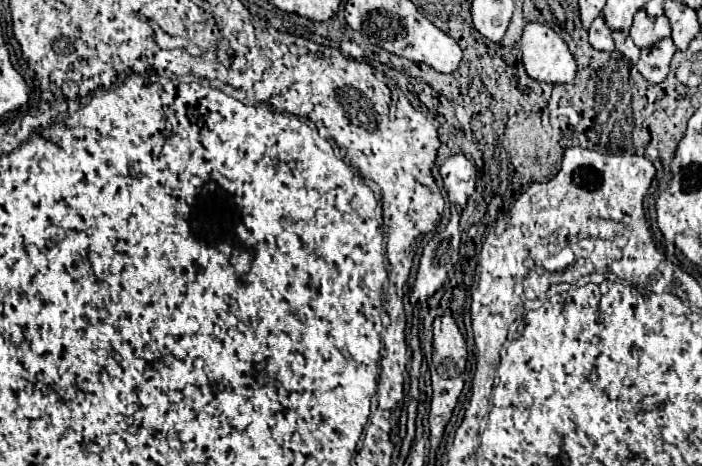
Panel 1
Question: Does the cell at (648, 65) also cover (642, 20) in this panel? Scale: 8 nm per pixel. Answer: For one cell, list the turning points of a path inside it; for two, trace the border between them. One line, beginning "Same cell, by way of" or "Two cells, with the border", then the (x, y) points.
Two cells, with the border (641, 49), (646, 48), (647, 46), (652, 46), (653, 44), (660, 42), (663, 38), (671, 37)

